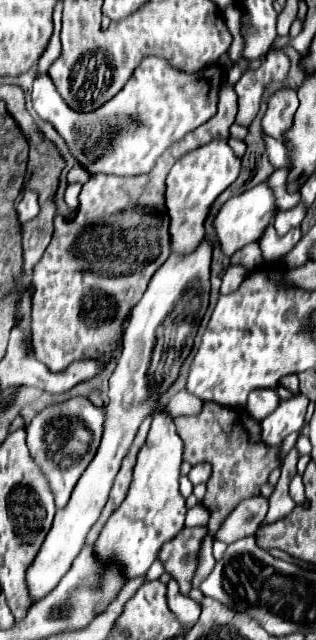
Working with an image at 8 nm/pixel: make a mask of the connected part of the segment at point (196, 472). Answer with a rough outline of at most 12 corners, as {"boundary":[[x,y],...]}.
{"boundary":[[210,464],[192,466],[188,478],[196,486],[208,482]]}

